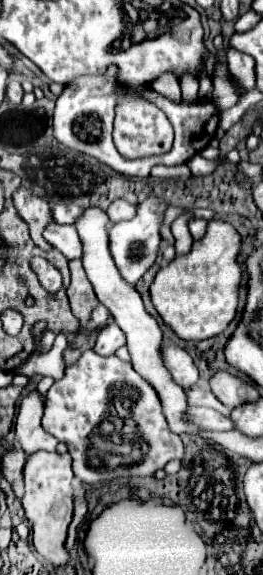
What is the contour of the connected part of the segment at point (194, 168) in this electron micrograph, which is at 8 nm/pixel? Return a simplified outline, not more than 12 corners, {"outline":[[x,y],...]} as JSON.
{"outline":[[196,153],[187,165],[194,176],[207,176],[209,160]]}

